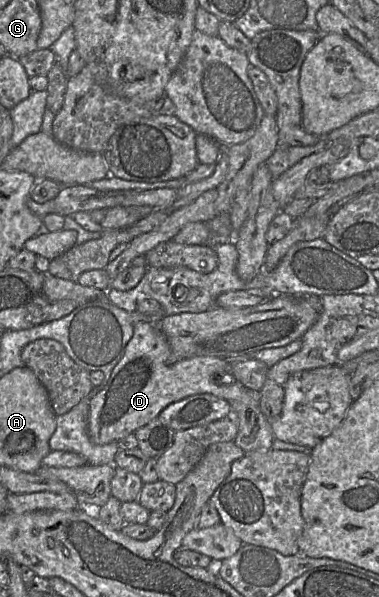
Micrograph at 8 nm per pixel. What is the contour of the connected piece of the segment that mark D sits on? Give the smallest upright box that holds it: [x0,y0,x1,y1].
[88,322,275,453]

